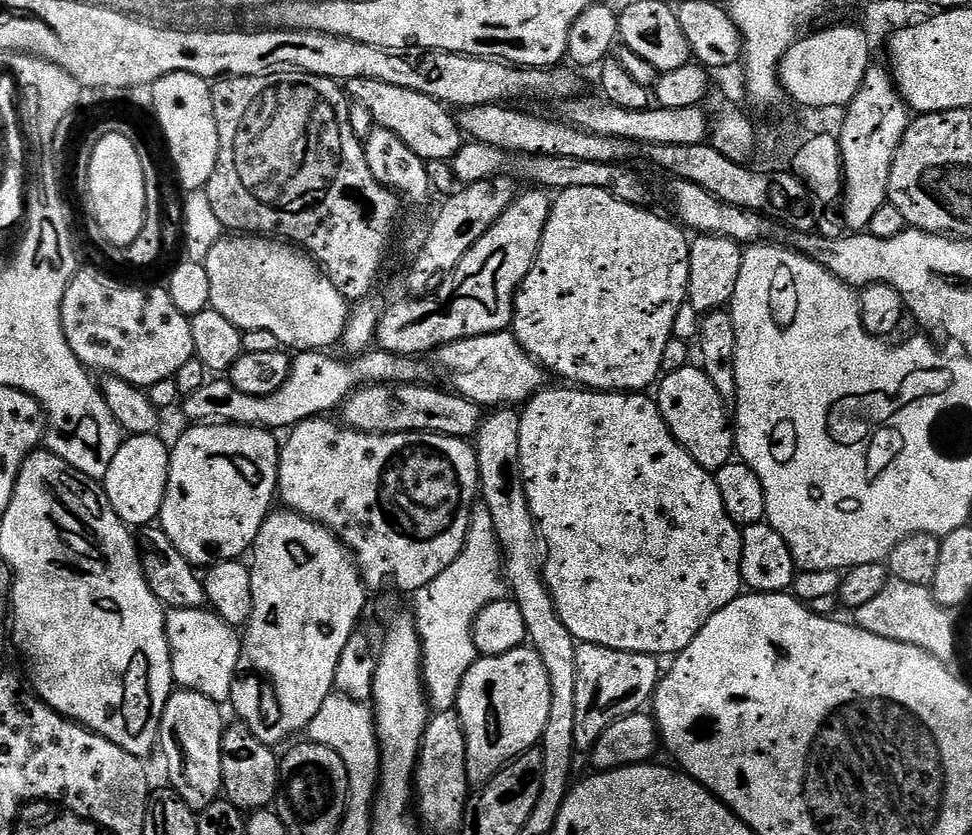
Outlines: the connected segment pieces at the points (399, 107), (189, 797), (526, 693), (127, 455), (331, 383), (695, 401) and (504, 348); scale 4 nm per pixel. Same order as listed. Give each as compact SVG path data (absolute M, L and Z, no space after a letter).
M366 78L347 81L346 92L355 103L366 106L375 127L385 128L396 134L425 162L451 161L452 155L460 149L462 133L457 117L440 101L414 90L402 90L402 86L390 86L390 82L374 82Z
M180 688L173 691L162 710L158 752L164 755L168 780L172 783L169 784L171 791L197 814L222 796L222 734L226 719L220 713L220 708L217 701L192 692L189 688Z
M521 646L510 650L506 654L498 654L497 656L480 656L470 666L470 670L466 670L466 674L462 678L462 686L458 690L458 698L454 709L460 716L460 721L464 727L464 737L466 738L466 774L468 775L469 785L483 786L504 767L516 757L521 756L524 752L529 752L531 748L537 747L542 738L542 734L546 730L546 721L550 718L550 680L546 678L546 668L542 666L542 658L538 658L536 651L530 646Z
M156 434L128 436L121 443L118 454L114 454L102 481L104 493L108 495L114 514L118 514L122 523L136 530L151 525L159 517L162 502L166 498L166 482L170 474L170 448L158 437Z
M300 350L291 357L292 365L290 374L274 394L265 396L255 396L254 394L242 394L232 385L231 379L212 378L202 387L189 396L183 397L184 416L193 425L197 424L241 424L247 428L267 428L277 430L291 430L303 420L314 420L323 417L325 414L332 414L332 411L339 409L344 401L352 395L358 388L363 388L365 384L414 384L425 379L424 368L416 364L417 357L412 354L397 354L383 350L367 350L361 352L355 358L343 358L339 360L336 356L328 356L324 350Z
M687 366L674 370L673 373L665 375L659 381L658 389L660 393L655 393L656 405L660 408L662 418L666 426L672 431L672 437L688 451L704 469L711 473L716 473L722 466L726 466L734 456L734 432L730 427L730 412L726 409L726 401L720 397L718 390L714 390L714 382L706 378L703 368L699 366Z
M508 330L491 332L481 336L467 336L465 340L455 340L449 344L441 344L439 348L431 353L430 359L432 359L432 368L436 371L437 378L441 380L437 381L441 385L447 386L457 396L479 404L481 409L484 410L495 410L505 406L523 406L533 396L543 392L546 387L544 365L539 360L535 360Z

